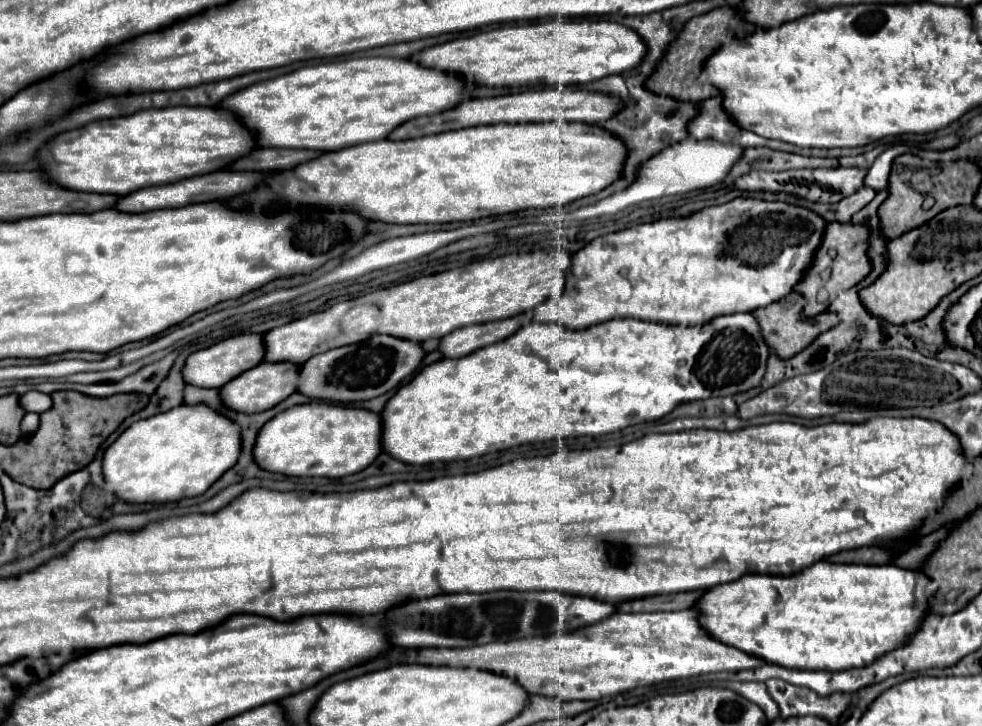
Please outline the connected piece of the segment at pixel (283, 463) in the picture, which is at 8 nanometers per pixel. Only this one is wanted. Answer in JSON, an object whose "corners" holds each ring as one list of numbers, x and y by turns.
{"corners":[[311,401,273,417,259,433,255,461,275,473,297,477,345,477,369,467,381,453,381,415,369,409]]}

